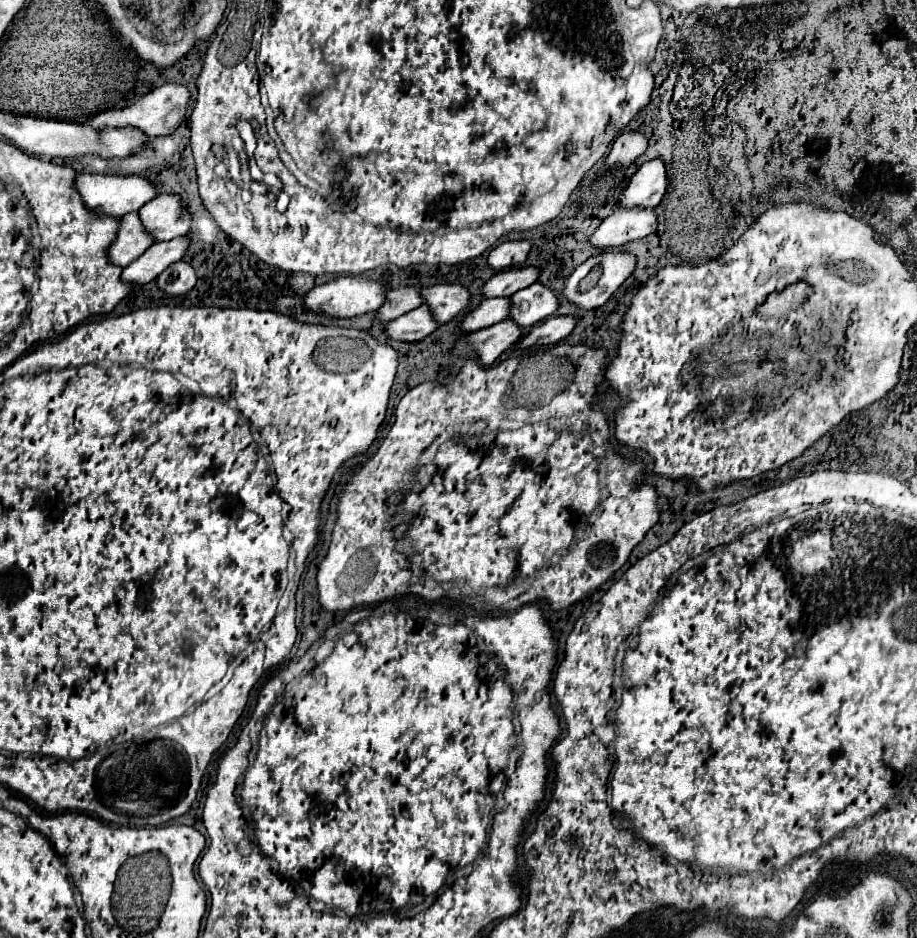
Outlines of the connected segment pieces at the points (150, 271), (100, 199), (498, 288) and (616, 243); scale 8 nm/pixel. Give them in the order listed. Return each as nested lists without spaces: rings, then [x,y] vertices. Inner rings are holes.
[[[172,239],[170,243],[154,243],[134,263],[122,269],[122,281],[130,285],[146,285],[154,281],[166,267],[180,261],[188,249],[188,239]]]
[[[78,173],[74,177],[74,187],[76,191],[80,193],[84,205],[96,213],[96,215],[108,215],[108,217],[124,217],[126,213],[132,213],[132,211],[138,211],[144,203],[148,203],[150,199],[156,197],[156,189],[154,185],[140,177],[140,175],[82,175]]]
[[[522,267],[522,269],[508,269],[496,273],[488,279],[482,287],[484,297],[512,297],[516,291],[530,287],[538,279],[538,267]]]
[[[616,211],[606,217],[592,233],[590,245],[596,249],[622,247],[628,241],[642,239],[656,229],[656,213],[650,211]]]

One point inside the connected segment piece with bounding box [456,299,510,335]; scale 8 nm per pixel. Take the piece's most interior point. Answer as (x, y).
(490, 311)

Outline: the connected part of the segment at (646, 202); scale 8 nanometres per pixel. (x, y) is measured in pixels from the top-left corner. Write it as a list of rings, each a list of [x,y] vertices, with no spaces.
[[[662,159],[646,161],[628,181],[618,197],[620,209],[650,209],[656,207],[666,193],[666,167]]]

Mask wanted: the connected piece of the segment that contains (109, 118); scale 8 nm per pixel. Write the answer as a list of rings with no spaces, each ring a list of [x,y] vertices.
[[[162,85],[158,89],[154,89],[152,93],[140,97],[138,101],[134,101],[130,107],[124,109],[114,109],[114,111],[106,111],[106,113],[98,113],[94,115],[88,125],[94,131],[102,131],[102,129],[118,129],[118,127],[134,127],[138,131],[142,131],[146,137],[160,137],[160,135],[170,135],[174,133],[174,129],[180,125],[180,121],[184,119],[186,113],[186,105],[188,105],[190,93],[186,87],[182,85]]]

